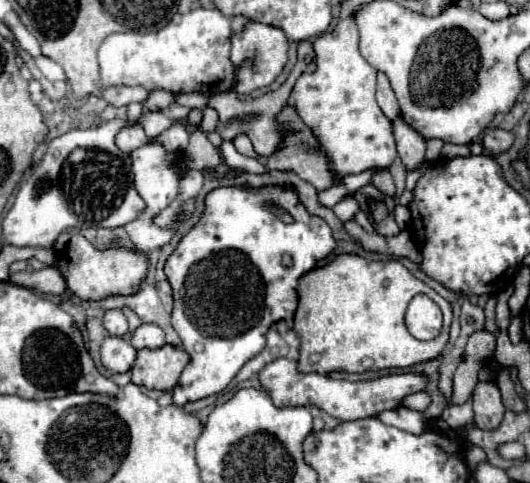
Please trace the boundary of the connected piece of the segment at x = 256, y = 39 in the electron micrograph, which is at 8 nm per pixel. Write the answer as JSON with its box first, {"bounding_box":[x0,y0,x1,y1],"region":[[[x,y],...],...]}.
{"bounding_box":[231,22,289,95],"region":[[[247,22],[245,28],[239,34],[233,34],[231,38],[231,62],[235,66],[235,80],[237,80],[235,90],[239,91],[240,95],[249,95],[255,88],[269,86],[279,76],[279,72],[287,62],[287,48],[289,42],[283,30],[259,22]]]}

